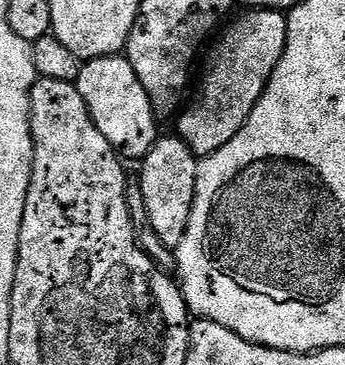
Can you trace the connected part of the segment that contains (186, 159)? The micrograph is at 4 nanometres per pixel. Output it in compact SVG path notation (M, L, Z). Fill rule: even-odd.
M163 136L156 141L147 157L142 159L143 171L137 175L141 196L145 196L145 212L149 212L149 224L153 224L157 240L161 240L161 244L165 244L165 248L173 252L178 251L181 240L189 228L199 163L200 159L195 157L182 138Z

